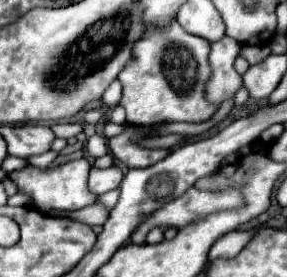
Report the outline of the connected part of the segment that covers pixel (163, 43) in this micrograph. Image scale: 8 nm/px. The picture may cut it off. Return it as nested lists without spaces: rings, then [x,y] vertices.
[[[177,19],[171,21],[165,29],[155,29],[149,35],[143,35],[135,41],[131,49],[131,59],[127,61],[125,69],[119,73],[119,81],[123,85],[121,105],[127,109],[127,121],[135,125],[151,125],[161,121],[189,121],[189,123],[203,123],[213,117],[217,107],[207,103],[203,97],[203,85],[211,73],[209,69],[209,43],[197,35],[187,33]]]

